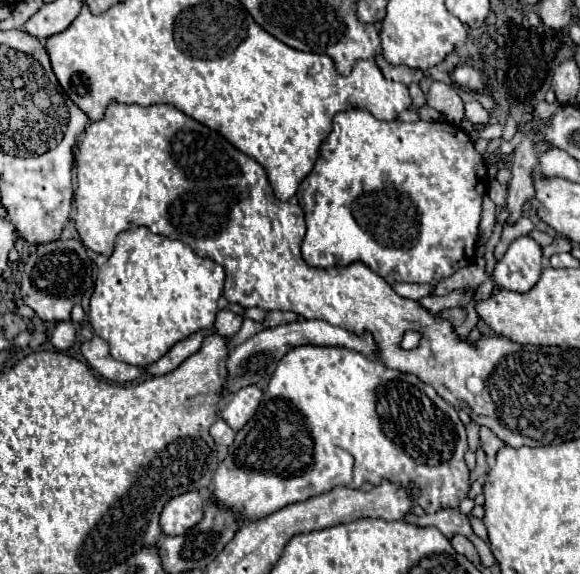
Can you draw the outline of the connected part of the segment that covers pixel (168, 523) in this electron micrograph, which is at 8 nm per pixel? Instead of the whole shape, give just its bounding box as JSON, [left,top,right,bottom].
[161,491,203,535]

